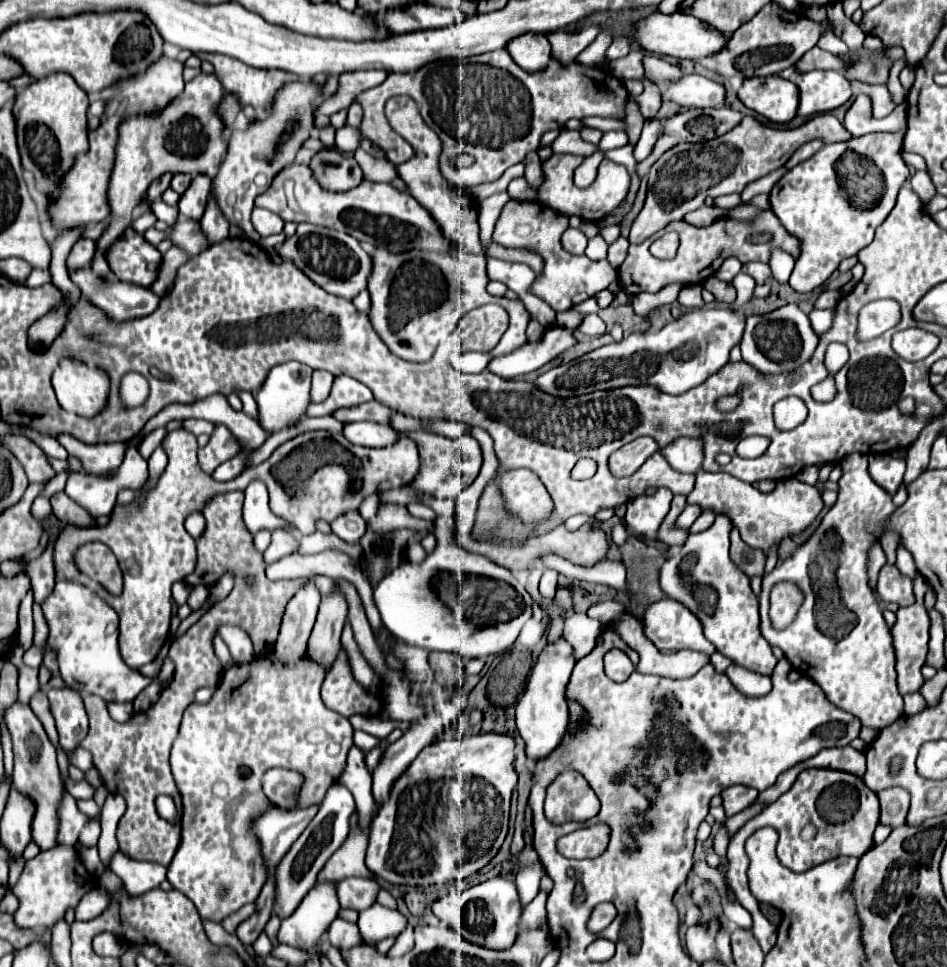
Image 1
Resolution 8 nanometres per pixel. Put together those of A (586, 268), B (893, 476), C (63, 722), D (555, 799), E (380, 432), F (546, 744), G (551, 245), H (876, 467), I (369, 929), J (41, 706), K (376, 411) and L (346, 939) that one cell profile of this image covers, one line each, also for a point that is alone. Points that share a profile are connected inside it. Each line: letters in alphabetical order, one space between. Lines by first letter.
A G
B H
C
D
E
F
I
J
K
L

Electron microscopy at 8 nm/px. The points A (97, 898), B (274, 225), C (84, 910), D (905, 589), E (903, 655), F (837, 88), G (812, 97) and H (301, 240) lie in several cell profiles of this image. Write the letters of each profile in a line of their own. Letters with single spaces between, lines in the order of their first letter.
A C
B
D
E
F G
H

